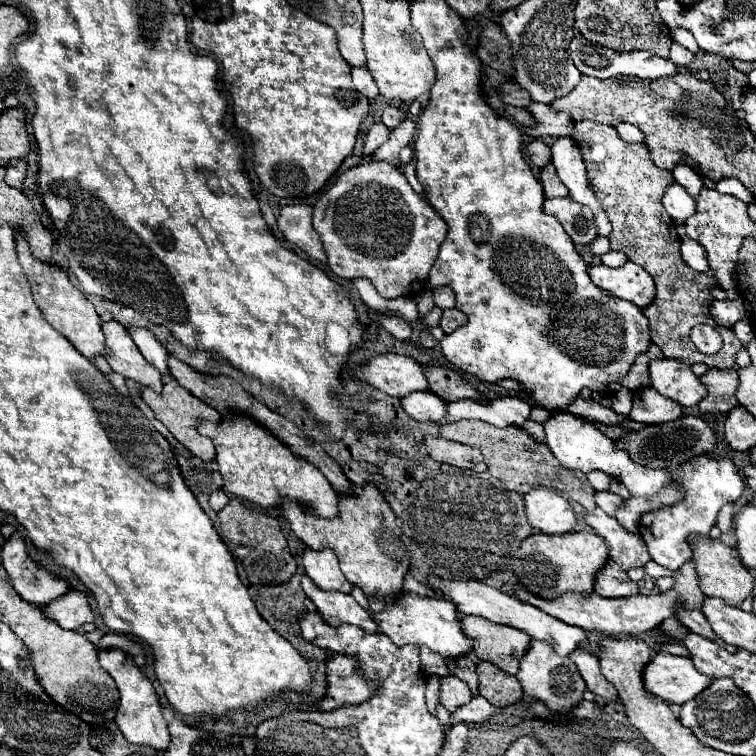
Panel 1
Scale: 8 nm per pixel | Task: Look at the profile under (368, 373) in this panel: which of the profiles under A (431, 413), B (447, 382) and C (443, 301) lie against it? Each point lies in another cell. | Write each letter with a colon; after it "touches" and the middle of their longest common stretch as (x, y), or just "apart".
A: touches (414, 391)
B: touches (426, 378)
C: apart

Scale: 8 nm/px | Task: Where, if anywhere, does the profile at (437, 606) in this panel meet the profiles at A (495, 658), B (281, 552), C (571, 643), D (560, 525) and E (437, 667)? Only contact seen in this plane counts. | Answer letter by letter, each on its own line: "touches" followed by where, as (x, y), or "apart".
A: touches (468, 635)
B: apart
C: touches (452, 603)
D: apart
E: touches (439, 654)

